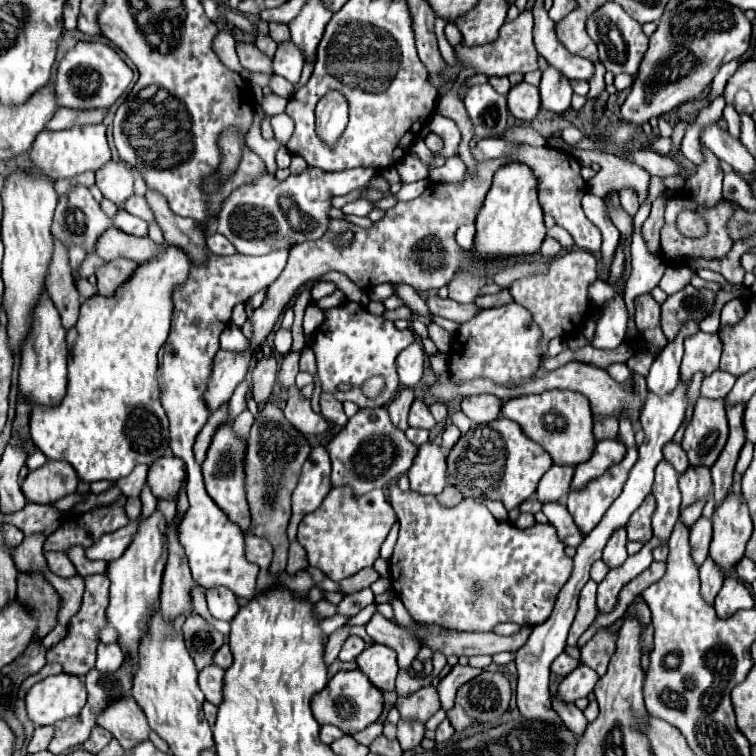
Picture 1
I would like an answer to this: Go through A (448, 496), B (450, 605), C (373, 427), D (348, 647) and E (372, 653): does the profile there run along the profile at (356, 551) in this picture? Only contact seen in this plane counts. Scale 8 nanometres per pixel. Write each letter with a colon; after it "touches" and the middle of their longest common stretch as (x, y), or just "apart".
A: apart
B: touches (390, 504)
C: touches (353, 492)
D: apart
E: apart

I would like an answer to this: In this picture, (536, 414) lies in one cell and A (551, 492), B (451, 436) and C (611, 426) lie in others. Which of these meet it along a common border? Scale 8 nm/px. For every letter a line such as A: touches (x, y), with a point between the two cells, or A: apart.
A: touches (564, 464)
B: apart
C: touches (592, 431)

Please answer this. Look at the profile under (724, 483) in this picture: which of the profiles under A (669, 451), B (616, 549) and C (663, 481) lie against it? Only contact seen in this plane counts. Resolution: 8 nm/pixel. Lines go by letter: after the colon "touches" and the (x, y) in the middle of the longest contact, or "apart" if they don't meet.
A: apart
B: apart
C: apart

